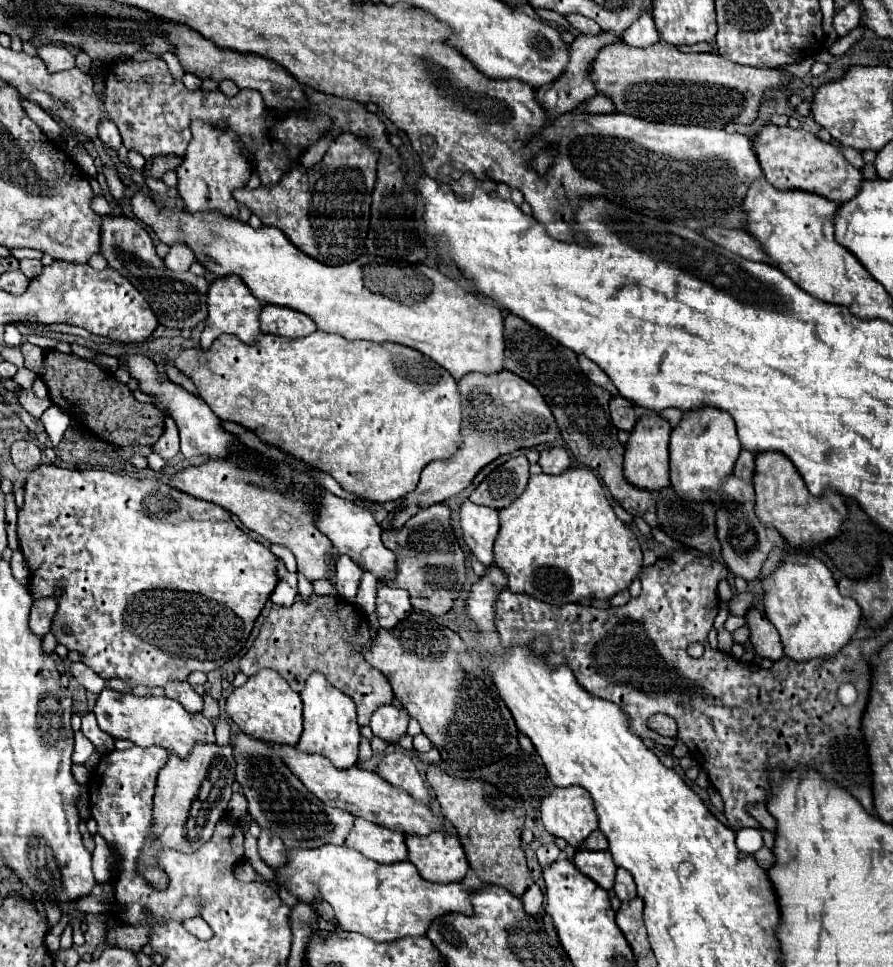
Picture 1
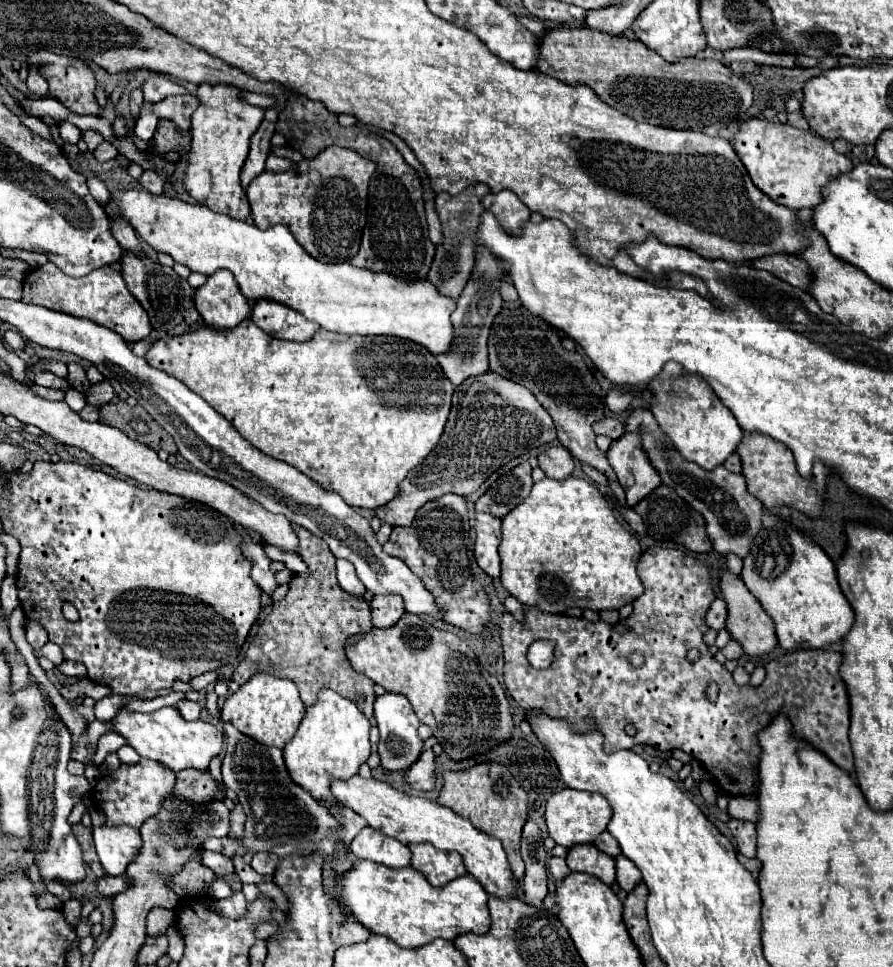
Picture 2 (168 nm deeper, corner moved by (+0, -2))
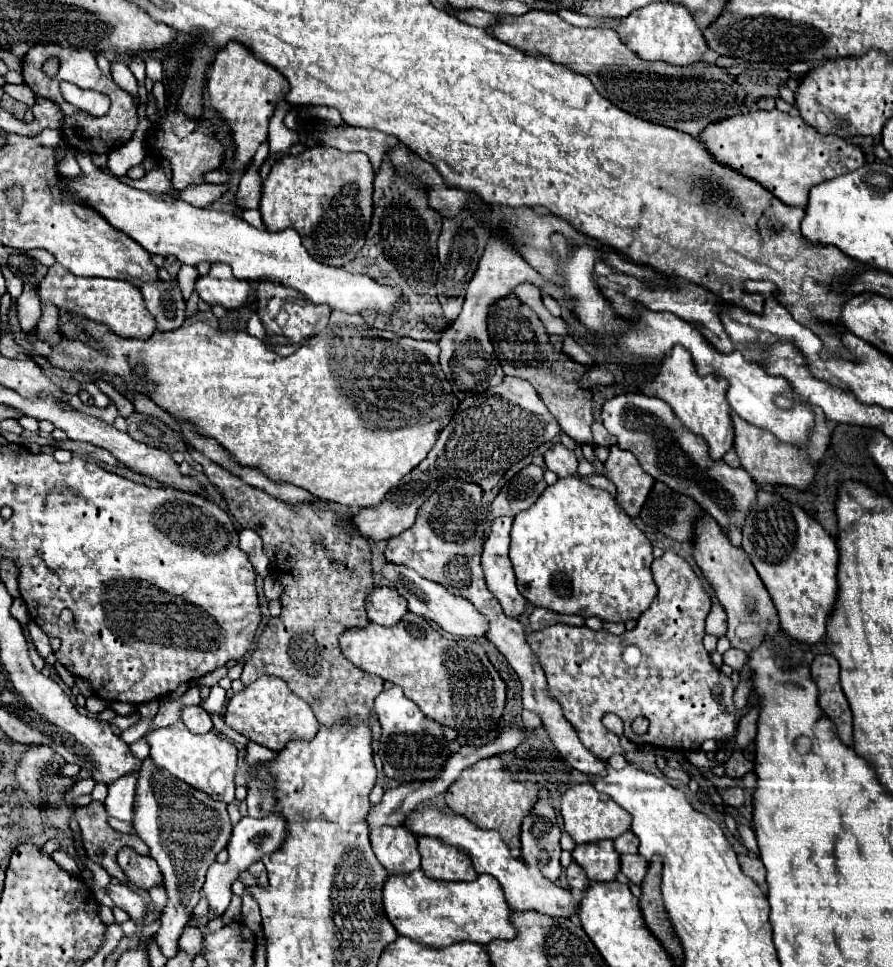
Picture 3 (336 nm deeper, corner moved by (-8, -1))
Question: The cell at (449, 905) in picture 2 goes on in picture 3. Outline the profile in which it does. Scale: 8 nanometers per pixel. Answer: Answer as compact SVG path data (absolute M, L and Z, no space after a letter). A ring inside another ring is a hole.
M412 871L408 875L390 875L384 883L384 909L392 925L396 927L398 935L406 935L422 945L428 947L448 947L460 941L476 941L488 945L494 939L512 939L516 937L516 927L510 921L512 909L508 907L500 883L492 875L478 875L476 881L460 881L460 883L446 883L434 881L424 875L424 871Z

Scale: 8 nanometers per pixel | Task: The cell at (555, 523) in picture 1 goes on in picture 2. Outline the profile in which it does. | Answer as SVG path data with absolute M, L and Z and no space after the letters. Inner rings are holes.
M568 476L564 480L544 478L536 482L524 502L502 518L502 542L498 552L502 560L502 586L518 598L518 602L538 606L546 612L558 614L574 606L592 608L598 612L618 610L644 592L636 574L636 564L642 556L638 540L622 528L598 488L584 478Z

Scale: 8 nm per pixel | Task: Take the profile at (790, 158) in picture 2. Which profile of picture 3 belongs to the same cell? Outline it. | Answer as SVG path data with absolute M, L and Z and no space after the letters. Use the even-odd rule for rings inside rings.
M756 109L756 111L750 111L746 115L734 115L734 117L722 119L718 123L712 123L712 127L708 125L698 135L698 139L704 143L706 151L712 155L712 159L716 159L720 165L732 167L740 175L754 179L764 189L768 189L772 195L776 195L782 203L796 205L796 207L806 207L808 193L814 185L828 181L828 179L834 179L838 175L850 173L850 171L864 165L864 153L856 145L852 145L846 139L836 137L836 135L822 135L814 127L804 123L804 119L800 115L782 113L778 109L774 109L774 111Z

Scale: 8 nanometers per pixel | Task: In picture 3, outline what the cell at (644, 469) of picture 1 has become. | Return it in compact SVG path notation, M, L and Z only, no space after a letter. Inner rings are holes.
M612 445L602 475L616 485L616 503L622 507L622 511L628 517L638 517L654 479L642 471L634 455Z

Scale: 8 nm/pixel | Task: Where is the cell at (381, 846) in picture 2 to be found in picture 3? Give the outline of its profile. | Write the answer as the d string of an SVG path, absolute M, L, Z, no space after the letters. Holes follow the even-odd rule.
M376 827L370 833L372 849L378 861L392 875L406 875L420 869L416 837L404 827Z

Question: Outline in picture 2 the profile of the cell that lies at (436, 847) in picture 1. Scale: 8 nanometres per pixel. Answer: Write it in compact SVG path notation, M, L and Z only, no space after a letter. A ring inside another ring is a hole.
M410 844L412 866L426 876L432 886L446 886L458 876L466 874L464 860L458 852L444 852L432 844Z

